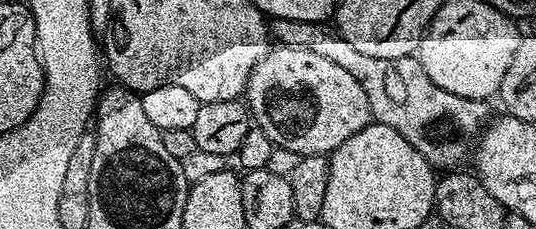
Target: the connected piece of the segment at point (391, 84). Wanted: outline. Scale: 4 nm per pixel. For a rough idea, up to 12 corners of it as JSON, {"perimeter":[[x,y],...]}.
{"perimeter":[[277,17],[278,44],[349,71],[372,118],[432,169],[474,154],[490,104],[453,95],[418,56],[373,59],[327,21]]}

